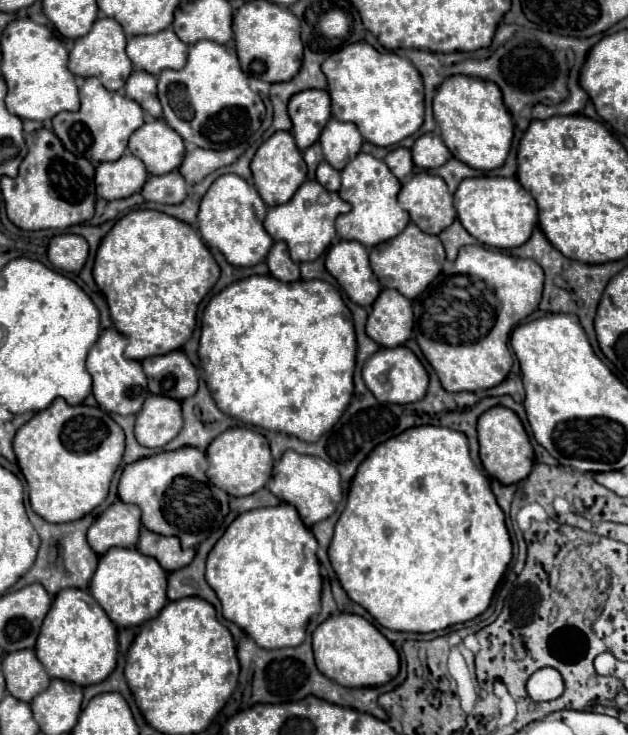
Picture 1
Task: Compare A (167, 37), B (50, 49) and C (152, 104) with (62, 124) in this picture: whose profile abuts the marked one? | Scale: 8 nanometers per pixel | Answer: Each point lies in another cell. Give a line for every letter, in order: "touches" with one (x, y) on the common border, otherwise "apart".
A: apart
B: touches (68, 110)
C: touches (134, 101)

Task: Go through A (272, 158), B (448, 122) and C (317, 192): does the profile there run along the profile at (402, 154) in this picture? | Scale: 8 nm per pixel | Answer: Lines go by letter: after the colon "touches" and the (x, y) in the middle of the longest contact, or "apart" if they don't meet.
A: apart
B: apart
C: apart

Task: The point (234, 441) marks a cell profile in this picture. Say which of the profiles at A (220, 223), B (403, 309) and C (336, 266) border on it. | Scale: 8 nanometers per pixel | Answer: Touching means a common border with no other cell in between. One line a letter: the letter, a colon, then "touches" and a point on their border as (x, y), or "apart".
A: apart
B: apart
C: apart

